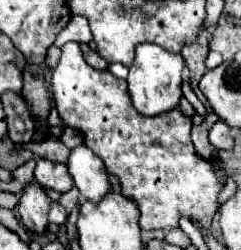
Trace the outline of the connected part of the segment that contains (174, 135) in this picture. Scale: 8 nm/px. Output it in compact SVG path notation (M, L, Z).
M66 43L62 47L60 63L52 75L52 95L66 127L82 133L84 145L90 147L104 161L110 175L118 177L122 195L138 203L140 229L176 229L178 221L186 217L190 221L198 221L204 231L212 233L212 217L220 209L218 195L224 185L218 181L212 163L194 149L194 143L190 141L192 119L180 107L174 107L156 117L140 115L128 97L126 81L116 79L110 71L92 69L84 61L78 43Z

